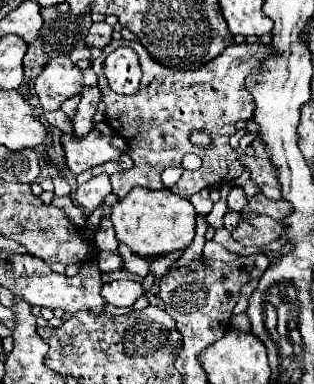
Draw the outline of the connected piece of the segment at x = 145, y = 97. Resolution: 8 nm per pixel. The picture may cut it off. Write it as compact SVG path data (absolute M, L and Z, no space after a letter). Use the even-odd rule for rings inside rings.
M111 42L109 48L129 46L139 54L141 60L141 86L133 96L119 96L109 88L109 82L103 73L105 55L94 59L91 65L97 75L101 98L107 106L105 118L107 124L127 140L127 154L133 158L133 168L121 170L111 176L113 194L123 198L131 188L143 186L151 190L165 188L161 182L161 172L167 166L181 166L181 160L187 152L195 152L201 156L203 166L199 170L183 170L181 180L171 186L171 190L183 198L191 198L195 192L207 188L209 184L223 184L235 180L243 174L243 164L239 162L239 154L229 146L229 138L237 132L237 120L253 118L253 96L245 86L245 78L249 74L259 74L267 56L273 54L271 44L233 44L225 48L213 62L207 62L199 70L177 70L165 64L159 64L151 58L151 54L141 46L141 42ZM191 132L205 132L211 136L211 146L201 148L189 140Z

